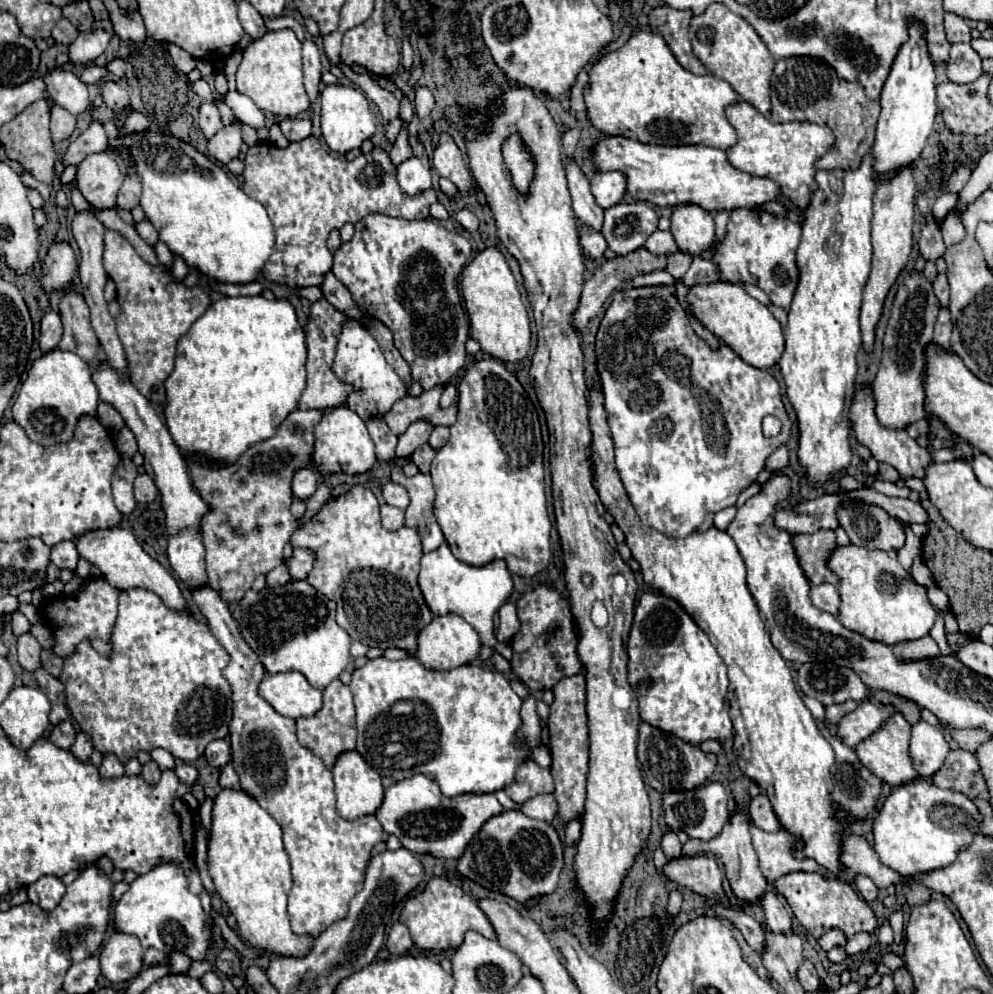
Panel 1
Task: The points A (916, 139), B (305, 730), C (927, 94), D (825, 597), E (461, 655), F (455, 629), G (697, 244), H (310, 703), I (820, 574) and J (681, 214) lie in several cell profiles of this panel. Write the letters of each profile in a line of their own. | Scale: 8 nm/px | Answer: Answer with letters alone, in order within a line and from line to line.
A C
B
D
E F
G J
H
I

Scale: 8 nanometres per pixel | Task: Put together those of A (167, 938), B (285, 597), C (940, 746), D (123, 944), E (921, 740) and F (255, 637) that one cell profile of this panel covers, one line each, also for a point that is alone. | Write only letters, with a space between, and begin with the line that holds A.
A
B F
C E
D

